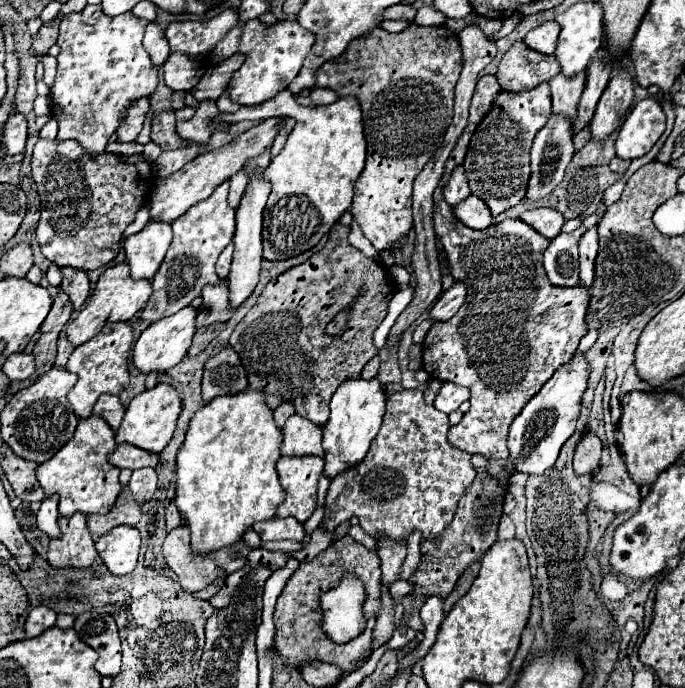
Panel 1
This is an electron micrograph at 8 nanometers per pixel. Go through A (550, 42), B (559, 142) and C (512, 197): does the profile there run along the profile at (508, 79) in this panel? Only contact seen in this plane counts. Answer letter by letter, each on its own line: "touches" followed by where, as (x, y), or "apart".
A: touches (535, 49)
B: apart
C: touches (524, 90)

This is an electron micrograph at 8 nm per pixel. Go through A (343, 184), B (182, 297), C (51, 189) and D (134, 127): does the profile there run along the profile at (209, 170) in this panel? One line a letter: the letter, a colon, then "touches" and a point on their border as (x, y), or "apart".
A: touches (271, 117)
B: touches (200, 201)
C: touches (151, 190)
D: apart

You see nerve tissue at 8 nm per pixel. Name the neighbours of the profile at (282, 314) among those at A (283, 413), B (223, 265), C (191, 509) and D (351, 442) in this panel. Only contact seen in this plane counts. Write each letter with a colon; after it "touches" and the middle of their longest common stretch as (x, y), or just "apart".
A: touches (291, 404)
B: apart
C: touches (257, 391)
D: touches (332, 396)

